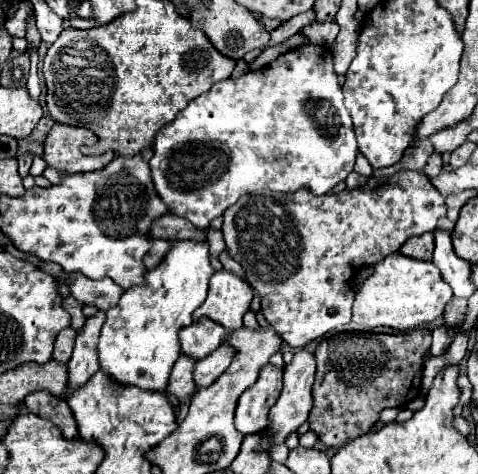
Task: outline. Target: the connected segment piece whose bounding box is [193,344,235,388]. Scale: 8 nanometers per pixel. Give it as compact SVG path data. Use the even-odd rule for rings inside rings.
M221 344L221 346L219 346L217 350L213 350L209 356L205 356L203 360L197 360L197 362L195 362L195 372L193 372L193 378L195 378L197 388L211 386L211 384L229 368L233 356L235 356L233 346Z

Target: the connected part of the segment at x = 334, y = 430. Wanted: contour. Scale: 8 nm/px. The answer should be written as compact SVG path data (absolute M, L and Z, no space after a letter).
M427 328L409 334L375 334L375 332L341 332L325 338L317 350L317 374L313 386L313 408L309 414L311 430L327 446L343 446L345 442L367 434L379 420L381 410L403 406L421 392L423 362L431 348L431 332Z

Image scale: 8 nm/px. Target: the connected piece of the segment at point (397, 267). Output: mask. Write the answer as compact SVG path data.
M399 252L387 256L373 266L373 274L355 292L353 322L365 324L369 328L389 326L393 330L407 330L425 322L433 322L443 316L445 304L453 298L449 284L441 278L437 266L423 260L407 258Z

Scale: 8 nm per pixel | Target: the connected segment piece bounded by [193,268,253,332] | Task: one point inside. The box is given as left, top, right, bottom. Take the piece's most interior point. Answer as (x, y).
(229, 296)

